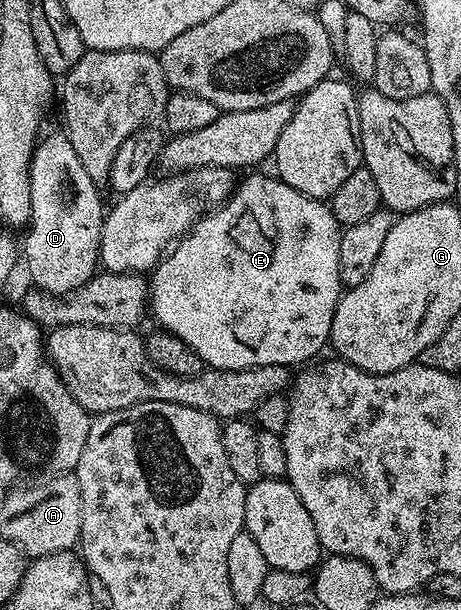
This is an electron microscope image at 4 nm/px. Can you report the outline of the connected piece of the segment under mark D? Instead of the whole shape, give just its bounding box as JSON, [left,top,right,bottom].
[24,131,104,294]

